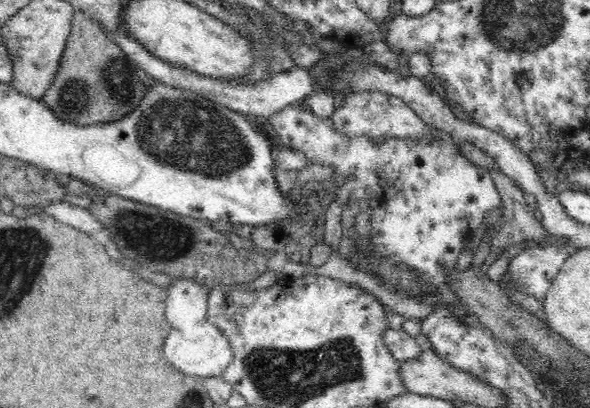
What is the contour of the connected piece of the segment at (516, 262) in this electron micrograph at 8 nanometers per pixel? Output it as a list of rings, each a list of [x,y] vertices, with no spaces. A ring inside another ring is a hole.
[[[528,247],[510,259],[508,276],[525,295],[533,295],[538,301],[543,301],[569,255],[568,247]]]

